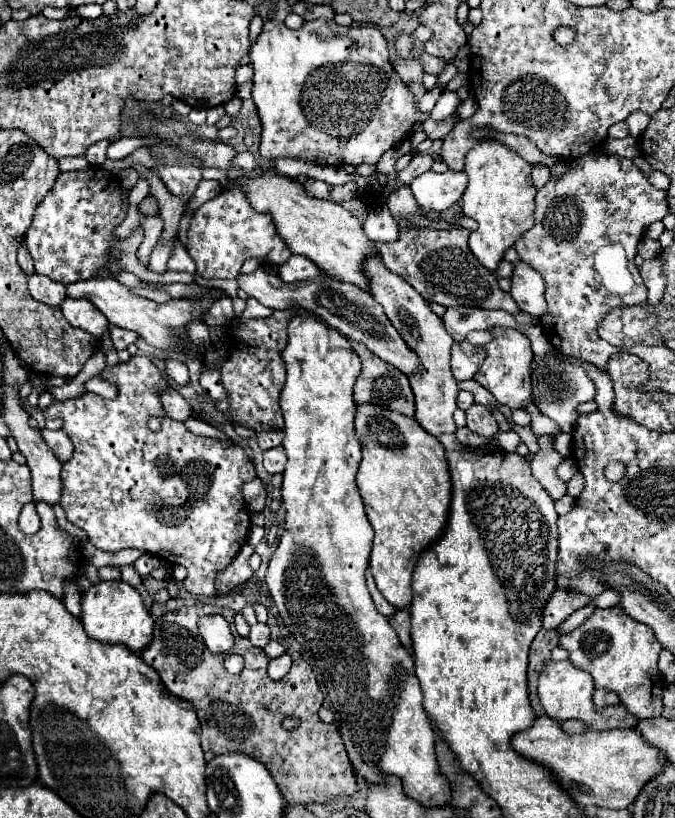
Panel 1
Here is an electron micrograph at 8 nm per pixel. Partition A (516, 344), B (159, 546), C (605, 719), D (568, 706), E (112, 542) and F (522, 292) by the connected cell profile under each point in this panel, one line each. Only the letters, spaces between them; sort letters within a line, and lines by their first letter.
A
B E
C D
F

